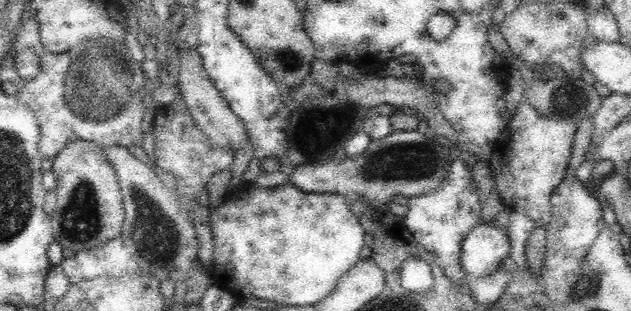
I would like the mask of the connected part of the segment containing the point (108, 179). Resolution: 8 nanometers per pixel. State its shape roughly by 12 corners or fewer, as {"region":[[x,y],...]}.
{"region":[[96,143],[53,160],[54,241],[76,252],[120,235],[117,173]]}

